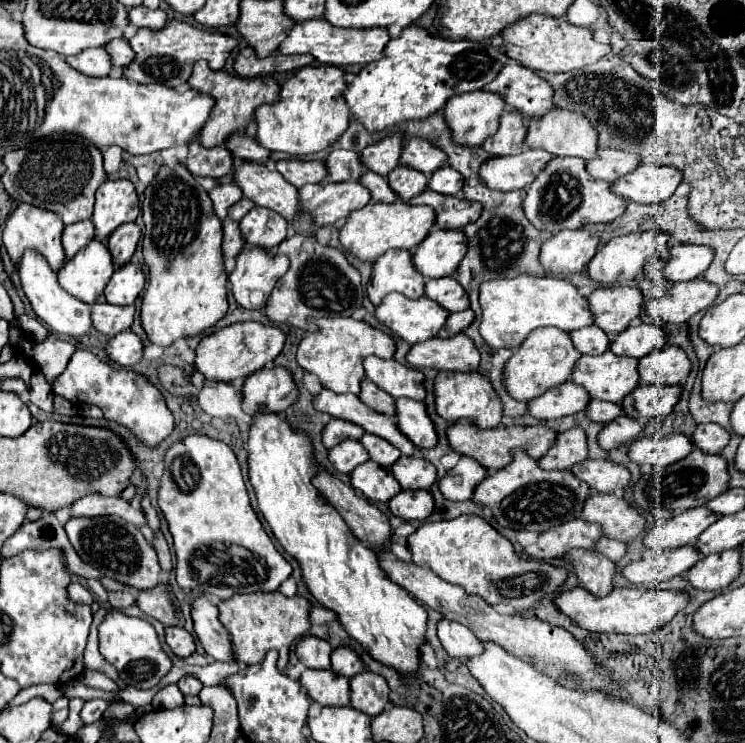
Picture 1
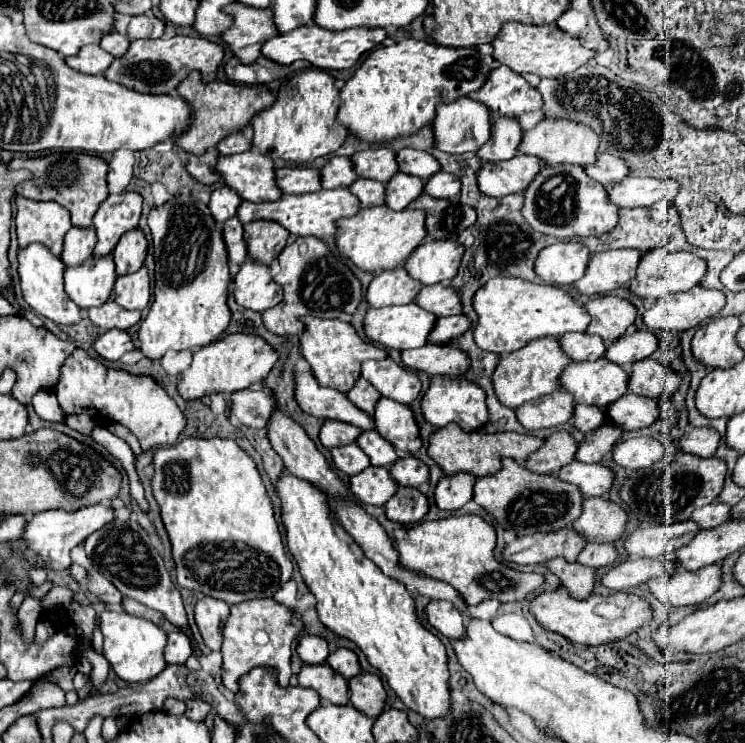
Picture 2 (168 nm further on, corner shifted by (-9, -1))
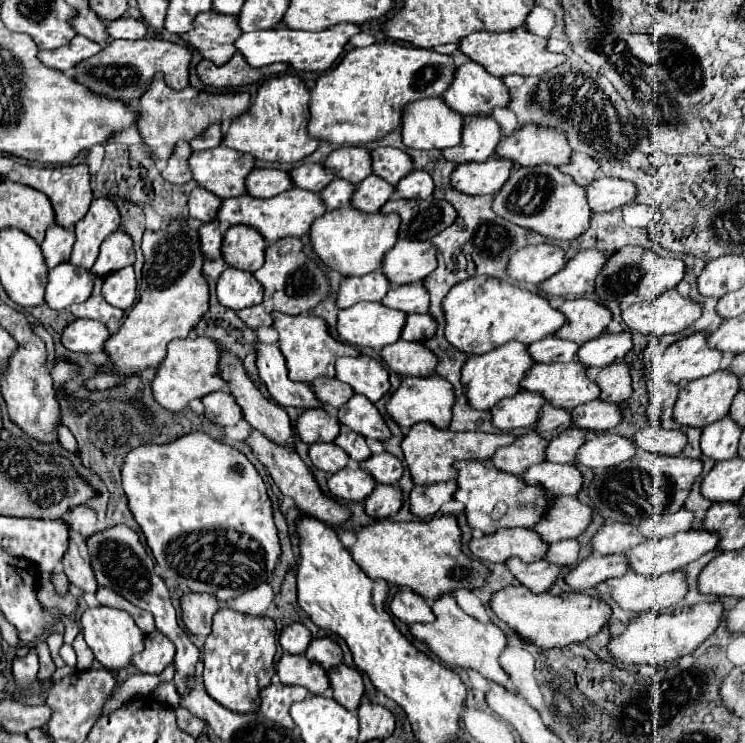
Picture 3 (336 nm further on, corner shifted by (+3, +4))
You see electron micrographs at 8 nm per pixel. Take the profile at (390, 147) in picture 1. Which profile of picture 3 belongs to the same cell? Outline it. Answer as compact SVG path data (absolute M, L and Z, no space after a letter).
M338 147L324 161L336 177L342 177L350 183L360 183L372 173L372 155L366 147Z

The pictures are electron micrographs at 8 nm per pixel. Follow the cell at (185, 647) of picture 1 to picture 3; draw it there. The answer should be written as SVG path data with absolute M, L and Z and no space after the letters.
M152 631L146 635L146 649L132 659L132 665L142 673L162 673L174 661L176 647L164 633Z

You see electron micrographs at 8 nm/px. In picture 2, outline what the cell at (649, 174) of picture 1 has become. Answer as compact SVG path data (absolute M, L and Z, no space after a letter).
M626 176L622 182L610 188L608 200L618 208L648 208L658 200L674 200L680 184L672 180L636 178Z

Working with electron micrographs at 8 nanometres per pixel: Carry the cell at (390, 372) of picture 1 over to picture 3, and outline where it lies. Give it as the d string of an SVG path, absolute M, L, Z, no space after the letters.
M340 357L336 361L336 379L352 385L354 393L368 397L372 403L380 401L390 391L388 371L372 357Z

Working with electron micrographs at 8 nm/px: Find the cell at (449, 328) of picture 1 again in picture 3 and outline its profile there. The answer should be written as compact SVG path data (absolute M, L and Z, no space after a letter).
M410 313L402 329L402 339L404 341L426 341L432 337L432 333L436 333L436 329L438 329L438 323L432 315Z

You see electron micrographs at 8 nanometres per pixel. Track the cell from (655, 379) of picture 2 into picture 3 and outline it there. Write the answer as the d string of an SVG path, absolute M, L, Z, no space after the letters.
M616 361L594 375L594 381L600 387L600 399L612 403L624 403L632 395L632 377L630 365L626 361Z

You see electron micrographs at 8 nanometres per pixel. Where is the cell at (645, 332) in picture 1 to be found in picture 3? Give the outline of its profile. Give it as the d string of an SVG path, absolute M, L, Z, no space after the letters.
M604 333L588 343L584 343L578 349L578 361L582 361L586 367L606 367L618 359L624 359L624 355L632 349L632 335L630 333Z

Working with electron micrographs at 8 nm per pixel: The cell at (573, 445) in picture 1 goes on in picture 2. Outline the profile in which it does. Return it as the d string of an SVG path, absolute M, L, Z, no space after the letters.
M558 430L544 440L540 450L532 452L526 458L524 468L536 474L556 474L556 470L574 460L576 444L578 442L566 430Z

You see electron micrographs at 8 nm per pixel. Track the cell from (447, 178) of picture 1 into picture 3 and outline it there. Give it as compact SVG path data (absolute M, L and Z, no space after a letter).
M410 171L396 185L396 195L404 199L428 199L434 193L434 181L428 171Z

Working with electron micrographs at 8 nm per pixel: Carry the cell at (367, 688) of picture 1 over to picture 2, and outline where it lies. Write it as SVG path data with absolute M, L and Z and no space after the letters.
M358 674L348 680L350 688L350 702L354 708L360 712L372 712L368 718L376 718L378 712L382 712L384 702L386 702L386 690L382 680L376 674Z

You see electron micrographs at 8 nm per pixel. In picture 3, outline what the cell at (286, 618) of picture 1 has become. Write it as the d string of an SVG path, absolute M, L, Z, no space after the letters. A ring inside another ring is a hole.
M222 607L214 615L212 633L204 641L202 661L204 661L204 685L212 699L220 705L250 713L258 709L258 693L270 685L276 655L276 623L270 617L246 615L228 607ZM236 665L236 679L234 679Z

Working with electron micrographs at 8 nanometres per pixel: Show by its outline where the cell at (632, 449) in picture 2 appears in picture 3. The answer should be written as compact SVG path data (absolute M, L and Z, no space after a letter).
M602 433L596 435L594 439L586 441L578 449L578 463L590 467L590 469L608 469L614 467L628 457L636 455L636 445L632 439L616 435L616 433Z

